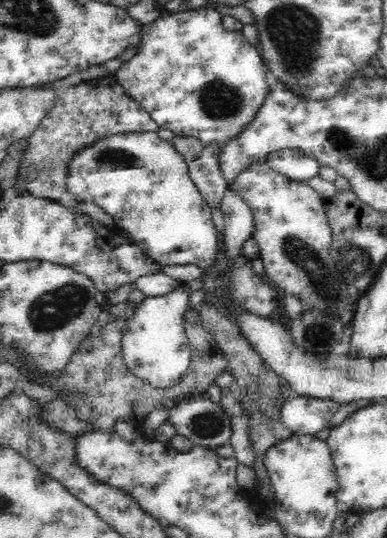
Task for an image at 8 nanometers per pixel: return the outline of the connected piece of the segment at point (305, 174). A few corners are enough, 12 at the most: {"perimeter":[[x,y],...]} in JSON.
{"perimeter":[[299,149],[276,150],[266,162],[290,181],[319,174],[321,164]]}

